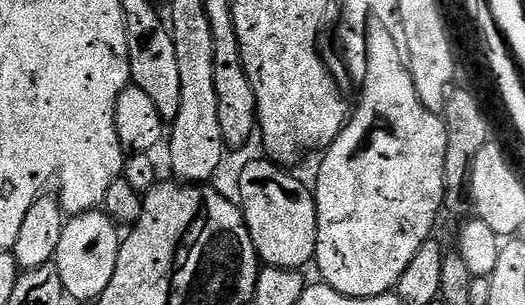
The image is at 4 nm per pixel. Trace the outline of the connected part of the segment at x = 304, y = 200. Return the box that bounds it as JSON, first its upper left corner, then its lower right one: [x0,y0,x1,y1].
[240,157,318,269]

